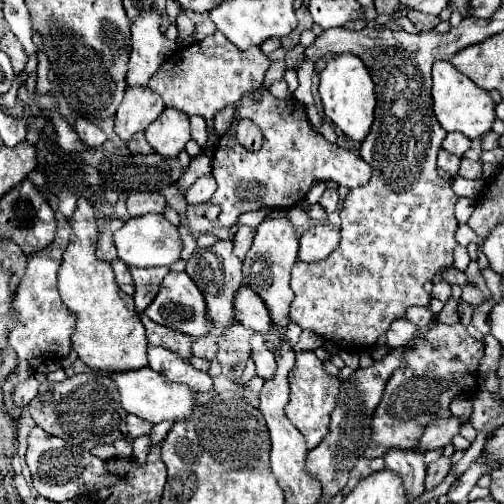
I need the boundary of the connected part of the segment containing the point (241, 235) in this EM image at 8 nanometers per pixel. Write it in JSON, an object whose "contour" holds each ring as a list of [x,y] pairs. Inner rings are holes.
{"contour":[[[242,226],[236,234],[234,234],[234,254],[242,260],[246,256],[246,252],[252,246],[252,238],[254,238],[254,230],[248,226]]]}

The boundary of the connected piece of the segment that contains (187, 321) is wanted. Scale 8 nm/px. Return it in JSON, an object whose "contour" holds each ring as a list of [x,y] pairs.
{"contour":[[[168,272],[160,286],[160,292],[156,294],[152,304],[142,314],[148,314],[148,318],[152,318],[152,322],[156,322],[156,324],[164,324],[172,330],[178,330],[178,332],[198,338],[198,336],[204,336],[206,332],[210,332],[204,312],[206,312],[204,296],[196,288],[196,284],[188,278],[188,274],[186,272]]]}

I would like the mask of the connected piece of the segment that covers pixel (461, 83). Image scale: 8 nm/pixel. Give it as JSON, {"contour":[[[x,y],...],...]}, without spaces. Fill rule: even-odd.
{"contour":[[[436,60],[432,66],[432,82],[434,82],[434,86],[432,86],[434,114],[446,132],[460,132],[460,134],[468,136],[470,140],[490,132],[492,122],[496,118],[494,116],[496,104],[492,102],[492,98],[488,96],[486,90],[472,84],[470,78],[460,74],[450,62],[442,62],[442,60]]]}

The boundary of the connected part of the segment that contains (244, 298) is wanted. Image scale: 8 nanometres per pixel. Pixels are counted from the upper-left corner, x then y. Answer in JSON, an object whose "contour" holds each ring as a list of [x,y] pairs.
{"contour":[[[240,286],[234,298],[234,306],[236,320],[246,328],[258,334],[268,334],[272,330],[272,318],[268,318],[268,308],[264,306],[264,302],[260,302],[260,296],[256,296],[256,292],[248,286]]]}

